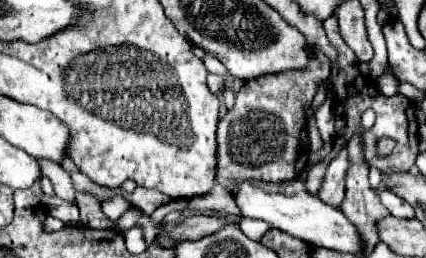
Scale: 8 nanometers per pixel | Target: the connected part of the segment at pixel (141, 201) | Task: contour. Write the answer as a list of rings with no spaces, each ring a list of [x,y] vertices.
[[[139,186],[132,193],[126,194],[126,198],[147,215],[151,215],[159,206],[175,200],[156,190]]]

